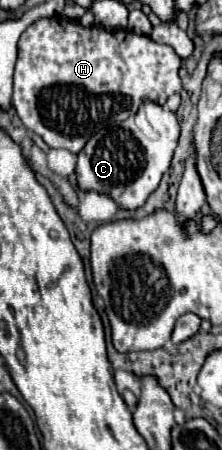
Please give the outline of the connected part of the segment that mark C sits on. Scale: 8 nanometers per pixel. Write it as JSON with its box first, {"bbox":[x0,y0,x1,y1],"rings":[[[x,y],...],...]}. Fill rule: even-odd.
{"bbox":[77,103,179,211],"rings":[[[143,103],[141,109],[119,125],[97,131],[77,155],[77,183],[81,191],[97,191],[109,195],[121,209],[135,211],[145,205],[147,197],[157,189],[161,177],[171,165],[179,139],[177,117],[157,103]]]}

